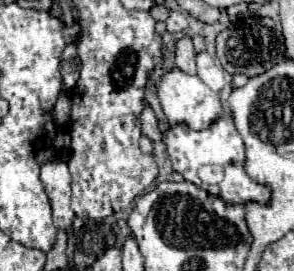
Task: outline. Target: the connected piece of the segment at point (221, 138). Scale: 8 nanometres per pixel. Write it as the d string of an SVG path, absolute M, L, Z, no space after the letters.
M223 108L219 118L205 130L193 130L185 122L173 124L165 132L167 154L171 158L173 170L179 172L187 182L193 182L201 190L221 198L227 204L269 204L271 202L271 188L267 184L255 182L245 172L245 148L243 140L235 128L233 116L229 108Z

